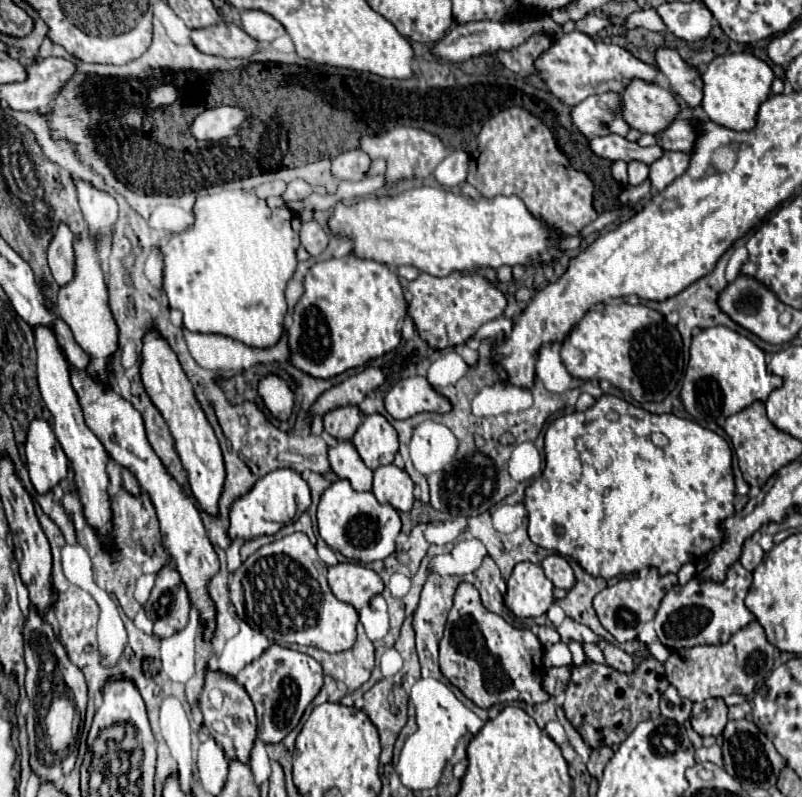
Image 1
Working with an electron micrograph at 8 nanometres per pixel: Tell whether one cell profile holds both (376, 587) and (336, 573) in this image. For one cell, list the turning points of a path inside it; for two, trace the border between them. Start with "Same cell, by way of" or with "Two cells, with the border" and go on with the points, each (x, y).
Same cell, by way of (358, 571)

